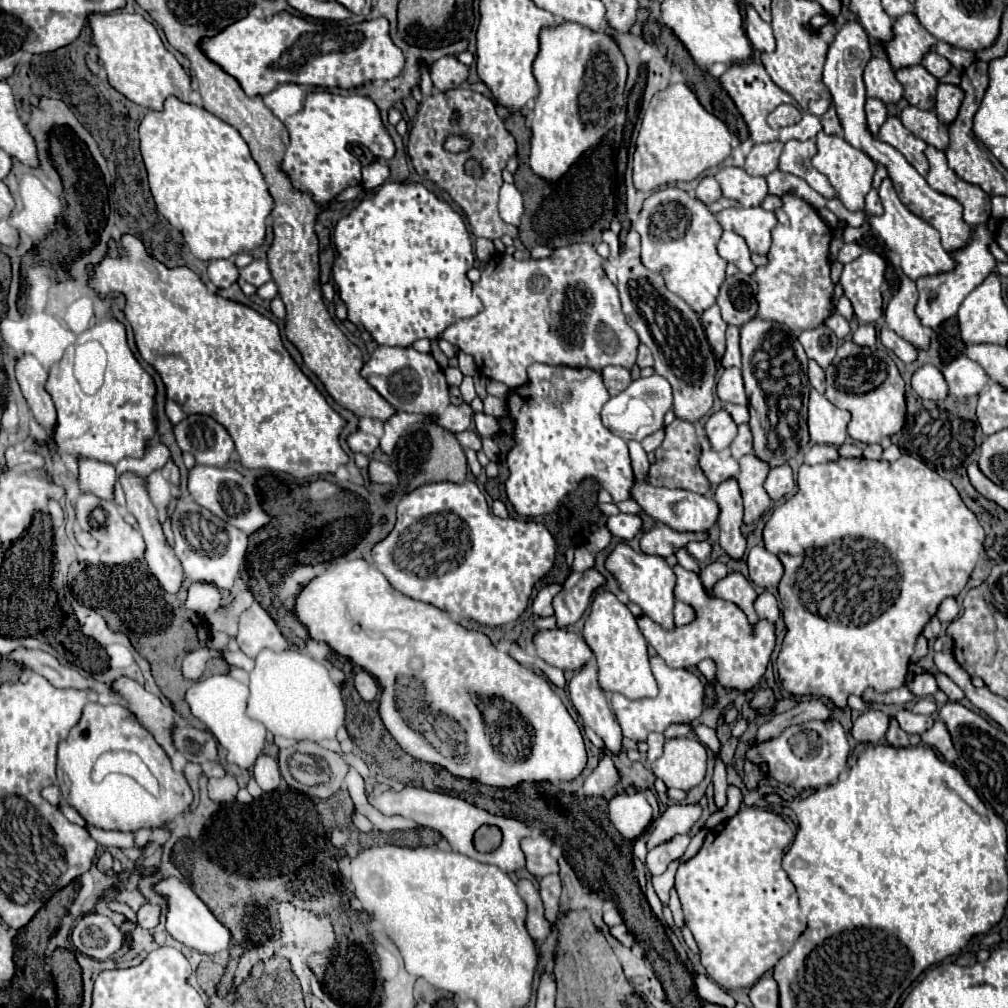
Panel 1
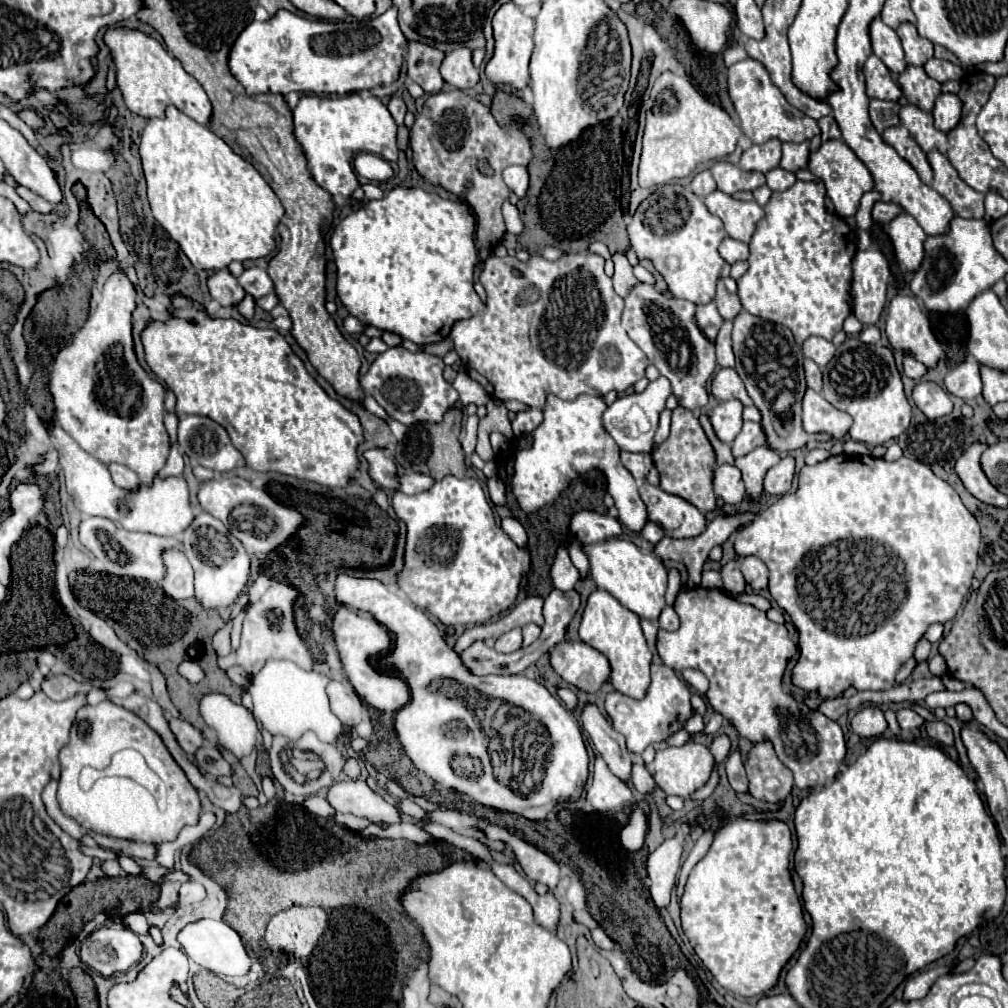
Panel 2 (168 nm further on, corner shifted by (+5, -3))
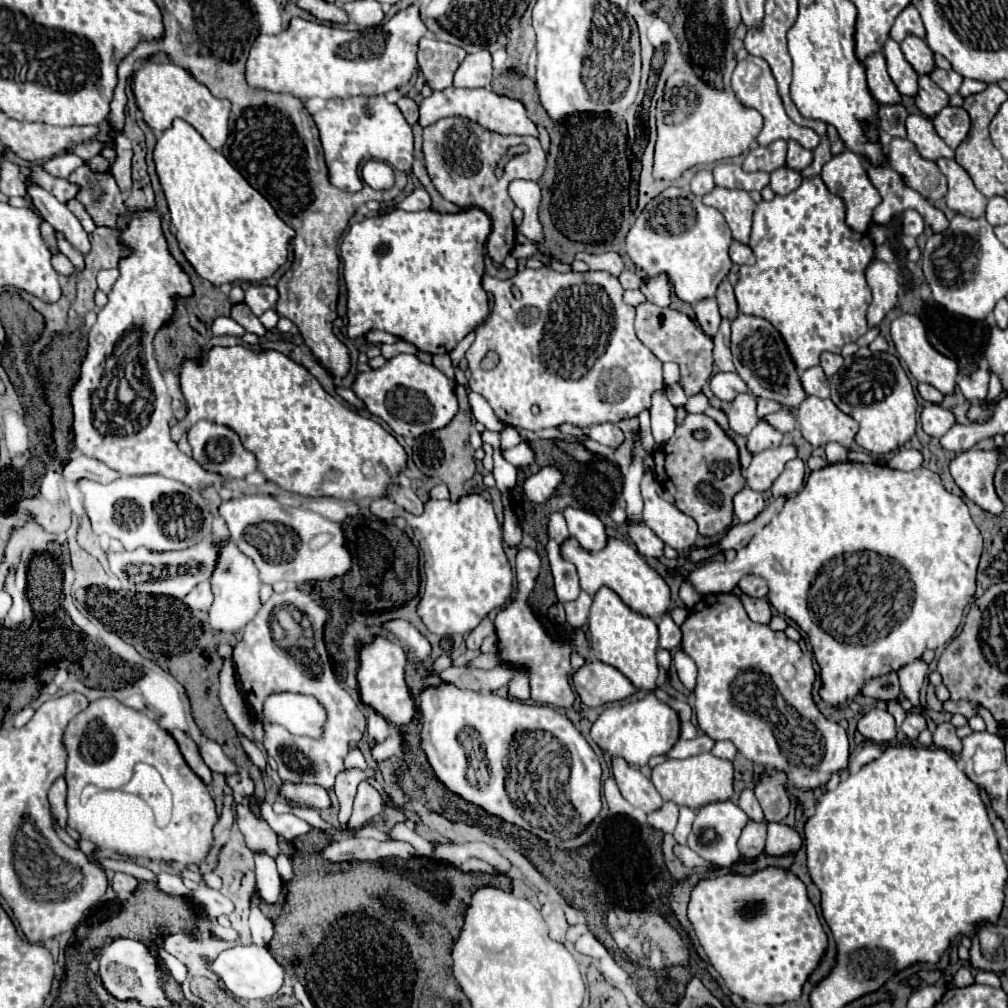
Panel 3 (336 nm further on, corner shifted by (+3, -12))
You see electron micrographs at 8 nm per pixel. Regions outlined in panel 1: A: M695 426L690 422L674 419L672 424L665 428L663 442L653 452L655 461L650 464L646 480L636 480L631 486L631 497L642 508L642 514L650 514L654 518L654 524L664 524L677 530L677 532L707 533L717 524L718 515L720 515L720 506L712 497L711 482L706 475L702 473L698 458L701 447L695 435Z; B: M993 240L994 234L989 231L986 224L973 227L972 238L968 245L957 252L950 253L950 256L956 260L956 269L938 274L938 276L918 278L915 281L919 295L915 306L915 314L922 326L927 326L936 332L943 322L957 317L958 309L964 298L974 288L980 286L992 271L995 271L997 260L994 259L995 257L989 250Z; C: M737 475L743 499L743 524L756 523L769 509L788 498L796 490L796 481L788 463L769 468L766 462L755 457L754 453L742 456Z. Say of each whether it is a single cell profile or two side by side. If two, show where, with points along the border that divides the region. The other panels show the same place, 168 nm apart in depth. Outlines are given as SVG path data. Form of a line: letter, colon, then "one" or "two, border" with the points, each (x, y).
A: two, border (646, 481), (656, 486), (711, 494)
B: one
C: two, border (770, 469), (763, 481), (762, 487), (775, 504)

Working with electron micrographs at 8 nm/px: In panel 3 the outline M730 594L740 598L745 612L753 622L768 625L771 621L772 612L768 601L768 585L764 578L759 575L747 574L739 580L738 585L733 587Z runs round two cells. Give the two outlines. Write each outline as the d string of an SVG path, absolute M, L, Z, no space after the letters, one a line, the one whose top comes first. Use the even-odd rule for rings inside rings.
M747 574L739 580L738 585L741 591L744 594L748 594L748 596L763 599L768 597L768 585L766 580L759 575Z
M739 585L733 587L733 591L730 594L735 594L735 596L740 598L745 612L747 612L749 618L753 622L764 625L769 624L772 617L772 605L770 605L770 601L768 601L767 598L753 598L752 596L748 596L748 594L744 594L741 591Z

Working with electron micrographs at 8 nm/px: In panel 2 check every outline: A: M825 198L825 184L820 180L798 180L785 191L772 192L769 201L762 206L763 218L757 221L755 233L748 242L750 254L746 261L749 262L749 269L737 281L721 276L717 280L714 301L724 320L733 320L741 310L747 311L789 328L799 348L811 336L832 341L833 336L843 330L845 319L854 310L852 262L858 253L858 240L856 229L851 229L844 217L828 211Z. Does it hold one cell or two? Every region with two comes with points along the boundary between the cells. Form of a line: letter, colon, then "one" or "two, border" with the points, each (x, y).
A: two, border (736, 281), (736, 292), (743, 309)

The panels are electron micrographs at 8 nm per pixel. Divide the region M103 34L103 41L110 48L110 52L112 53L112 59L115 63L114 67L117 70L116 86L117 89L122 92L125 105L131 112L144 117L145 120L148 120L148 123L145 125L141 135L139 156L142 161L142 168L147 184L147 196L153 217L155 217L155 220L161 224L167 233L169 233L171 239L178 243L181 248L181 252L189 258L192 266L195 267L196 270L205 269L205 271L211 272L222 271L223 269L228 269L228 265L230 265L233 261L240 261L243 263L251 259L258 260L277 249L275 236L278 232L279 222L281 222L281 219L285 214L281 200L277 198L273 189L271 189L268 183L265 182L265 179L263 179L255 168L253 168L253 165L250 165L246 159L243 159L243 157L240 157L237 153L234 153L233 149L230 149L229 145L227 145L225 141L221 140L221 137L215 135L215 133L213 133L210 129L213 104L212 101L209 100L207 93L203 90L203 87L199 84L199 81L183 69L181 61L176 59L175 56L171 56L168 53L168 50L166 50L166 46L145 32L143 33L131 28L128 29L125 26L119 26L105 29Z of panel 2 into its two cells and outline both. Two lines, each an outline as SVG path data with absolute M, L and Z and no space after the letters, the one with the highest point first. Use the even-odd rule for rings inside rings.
M125 26L105 29L103 34L103 41L111 50L112 59L115 63L114 67L117 70L117 89L122 92L124 103L131 112L144 117L145 120L164 118L167 106L174 105L174 107L183 111L185 115L188 115L197 123L210 126L213 114L212 101L209 100L199 81L183 69L181 61L168 53L166 46L145 32L128 29Z
M167 106L164 118L148 120L139 146L147 184L147 196L155 220L178 243L196 270L222 271L233 261L260 259L277 249L275 236L285 214L281 200L246 159L234 153L225 141L183 111Z

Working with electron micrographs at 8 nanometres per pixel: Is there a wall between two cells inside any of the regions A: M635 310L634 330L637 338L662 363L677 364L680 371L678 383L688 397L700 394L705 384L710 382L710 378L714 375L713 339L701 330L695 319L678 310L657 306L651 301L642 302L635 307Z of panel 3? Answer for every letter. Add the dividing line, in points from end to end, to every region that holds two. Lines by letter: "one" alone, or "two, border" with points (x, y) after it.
A: one

